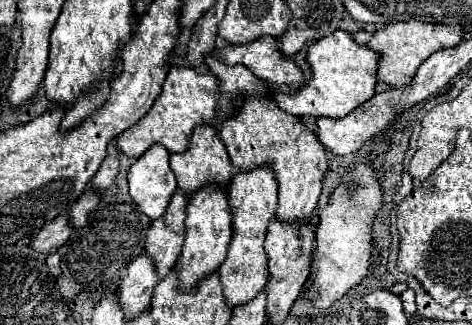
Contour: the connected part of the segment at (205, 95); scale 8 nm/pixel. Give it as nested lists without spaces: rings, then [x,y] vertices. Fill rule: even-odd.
[[[171,65],[167,71],[167,79],[163,83],[163,89],[159,97],[155,99],[153,107],[147,111],[145,117],[141,117],[133,127],[125,129],[115,137],[117,147],[129,155],[129,157],[141,157],[147,147],[153,143],[163,145],[169,153],[181,153],[187,149],[189,135],[197,123],[215,123],[217,121],[217,77],[211,73],[197,73],[191,67],[175,67]]]

